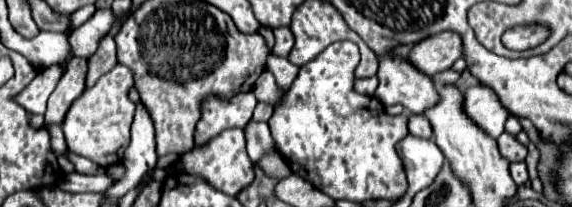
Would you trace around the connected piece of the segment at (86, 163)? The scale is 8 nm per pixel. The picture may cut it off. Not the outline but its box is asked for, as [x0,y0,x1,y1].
[69,153,99,175]

